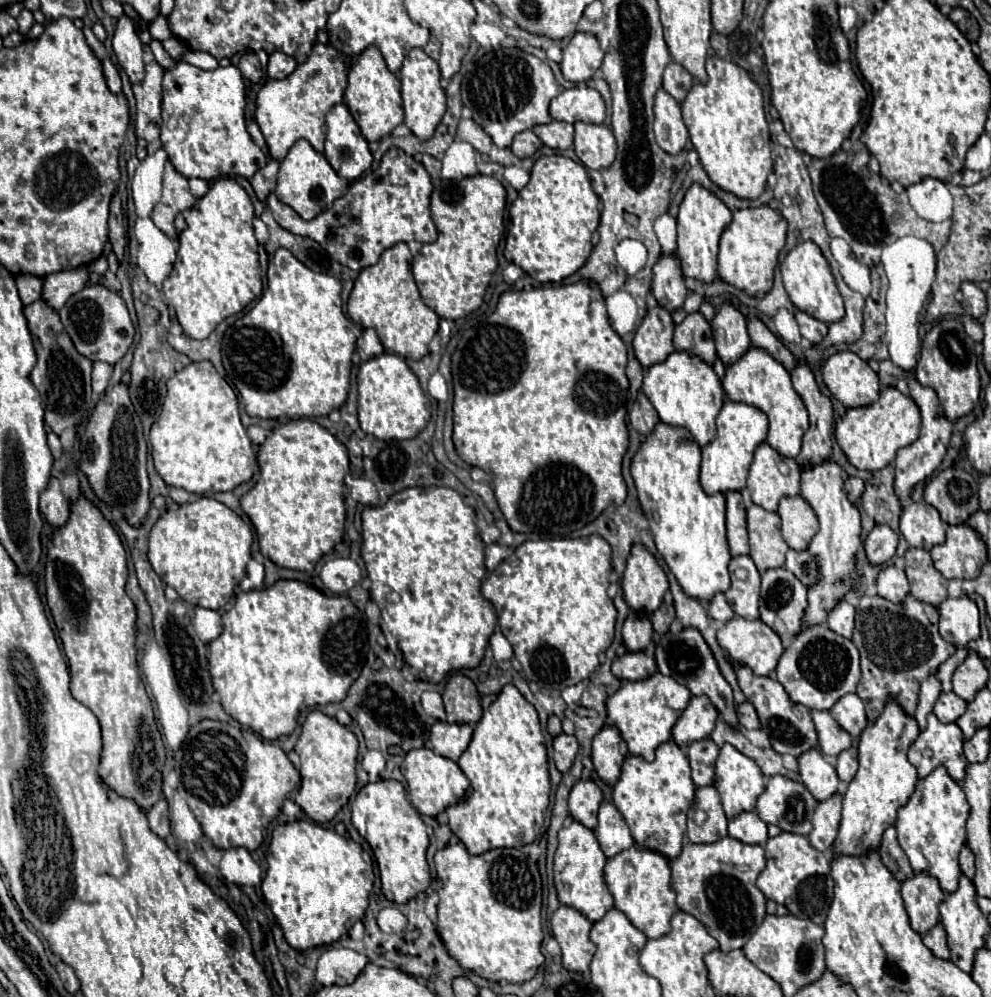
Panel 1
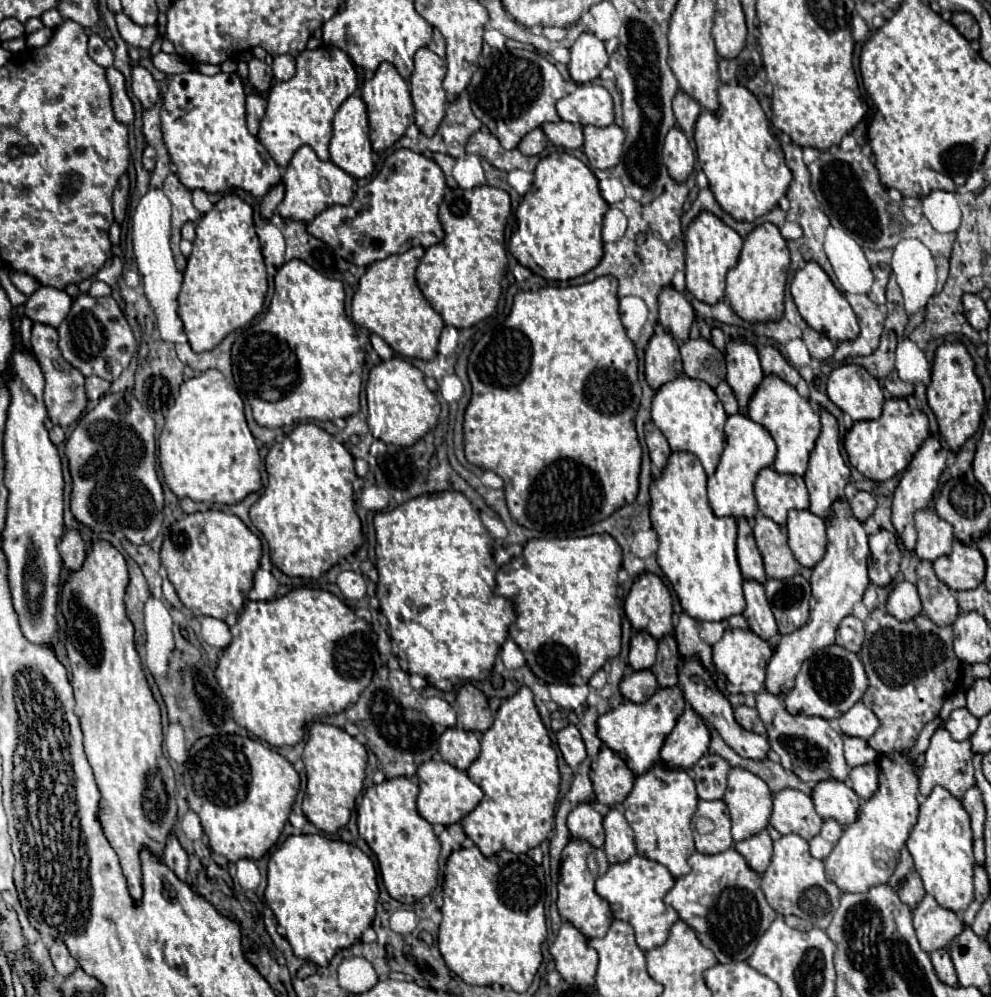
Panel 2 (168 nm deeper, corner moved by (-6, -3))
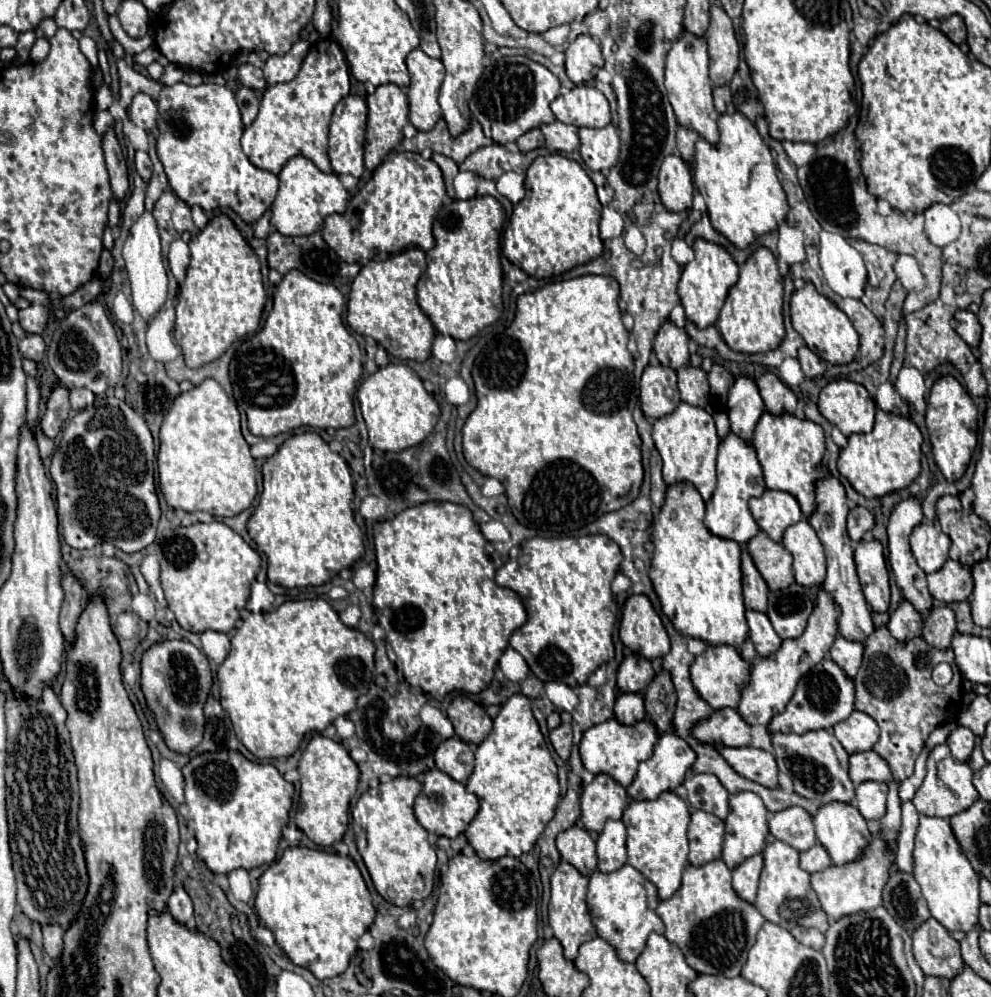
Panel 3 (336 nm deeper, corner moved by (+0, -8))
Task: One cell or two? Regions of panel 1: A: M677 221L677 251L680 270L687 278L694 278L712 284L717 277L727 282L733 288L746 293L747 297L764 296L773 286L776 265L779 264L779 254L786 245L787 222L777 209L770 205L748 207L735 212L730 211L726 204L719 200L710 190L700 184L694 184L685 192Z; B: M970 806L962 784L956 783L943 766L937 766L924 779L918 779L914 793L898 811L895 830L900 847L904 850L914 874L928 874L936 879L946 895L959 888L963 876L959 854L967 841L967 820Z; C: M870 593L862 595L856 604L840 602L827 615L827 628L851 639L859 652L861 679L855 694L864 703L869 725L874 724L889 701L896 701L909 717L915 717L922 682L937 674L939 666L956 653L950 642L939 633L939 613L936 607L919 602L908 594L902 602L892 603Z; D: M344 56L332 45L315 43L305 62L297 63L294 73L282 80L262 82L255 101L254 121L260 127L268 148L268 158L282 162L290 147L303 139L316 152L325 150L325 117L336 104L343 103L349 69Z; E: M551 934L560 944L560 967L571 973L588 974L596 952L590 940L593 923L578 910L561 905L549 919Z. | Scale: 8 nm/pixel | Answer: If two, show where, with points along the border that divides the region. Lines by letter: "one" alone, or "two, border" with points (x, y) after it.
A: two, border (733, 212), (729, 223), (719, 238), (716, 261), (717, 276)
B: one
C: two, border (856, 604), (854, 607), (855, 616), (851, 638)
D: one
E: one

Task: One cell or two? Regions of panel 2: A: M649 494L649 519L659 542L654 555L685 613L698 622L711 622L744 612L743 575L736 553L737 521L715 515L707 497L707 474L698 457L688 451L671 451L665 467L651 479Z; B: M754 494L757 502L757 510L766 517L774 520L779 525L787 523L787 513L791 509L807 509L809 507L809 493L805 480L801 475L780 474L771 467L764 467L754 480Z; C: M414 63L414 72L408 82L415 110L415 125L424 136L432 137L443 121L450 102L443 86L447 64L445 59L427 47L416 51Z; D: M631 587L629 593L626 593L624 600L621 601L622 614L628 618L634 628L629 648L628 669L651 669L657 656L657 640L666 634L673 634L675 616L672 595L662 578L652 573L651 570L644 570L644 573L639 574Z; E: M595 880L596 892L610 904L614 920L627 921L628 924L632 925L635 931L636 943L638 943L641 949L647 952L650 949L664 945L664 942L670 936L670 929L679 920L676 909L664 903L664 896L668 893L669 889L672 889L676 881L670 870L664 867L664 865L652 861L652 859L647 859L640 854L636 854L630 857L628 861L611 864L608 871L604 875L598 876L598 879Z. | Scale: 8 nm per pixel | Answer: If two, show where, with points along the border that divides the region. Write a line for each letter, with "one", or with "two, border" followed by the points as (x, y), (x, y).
A: one
B: one
C: one
D: two, border (634, 631), (636, 629), (646, 630), (657, 639)
E: one

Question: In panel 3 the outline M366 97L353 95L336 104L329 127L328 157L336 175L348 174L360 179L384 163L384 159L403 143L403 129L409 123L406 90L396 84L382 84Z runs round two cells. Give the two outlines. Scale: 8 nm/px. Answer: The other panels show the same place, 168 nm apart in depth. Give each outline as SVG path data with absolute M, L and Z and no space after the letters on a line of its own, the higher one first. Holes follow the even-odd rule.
M382 84L376 91L366 96L368 106L368 118L364 141L364 167L371 173L384 163L384 159L393 153L403 143L403 129L409 123L409 104L406 90L396 84Z
M349 93L349 96L345 96L336 104L331 116L328 143L328 157L336 175L348 174L360 179L366 174L363 158L367 118L366 97Z

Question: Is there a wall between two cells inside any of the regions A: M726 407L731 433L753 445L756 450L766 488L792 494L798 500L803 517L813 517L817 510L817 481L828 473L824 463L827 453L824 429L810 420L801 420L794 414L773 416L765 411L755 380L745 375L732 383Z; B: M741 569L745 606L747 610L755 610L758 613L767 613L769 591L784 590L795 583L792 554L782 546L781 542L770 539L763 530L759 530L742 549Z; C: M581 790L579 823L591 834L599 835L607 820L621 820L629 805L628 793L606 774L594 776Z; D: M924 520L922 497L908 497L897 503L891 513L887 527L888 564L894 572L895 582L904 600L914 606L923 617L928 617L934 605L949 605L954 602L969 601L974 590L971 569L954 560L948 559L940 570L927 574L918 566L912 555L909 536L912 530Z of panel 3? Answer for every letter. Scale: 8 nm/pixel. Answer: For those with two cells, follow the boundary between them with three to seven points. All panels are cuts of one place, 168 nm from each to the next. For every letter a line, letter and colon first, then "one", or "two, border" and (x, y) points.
A: two, border (765, 411), (755, 425), (751, 439), (752, 444)
B: two, border (743, 549), (747, 551), (769, 590)
C: one
D: two, border (927, 575), (927, 590), (936, 603)

